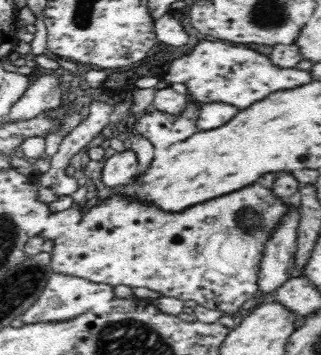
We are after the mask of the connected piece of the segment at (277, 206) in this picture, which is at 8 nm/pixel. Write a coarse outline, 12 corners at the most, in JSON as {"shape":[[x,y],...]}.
{"shape":[[260,183],[164,213],[122,194],[53,273],[244,312],[285,203]]}

